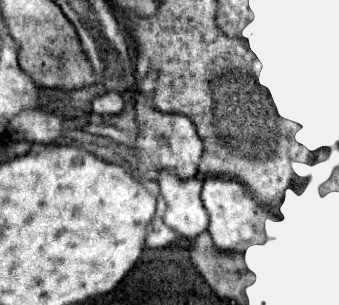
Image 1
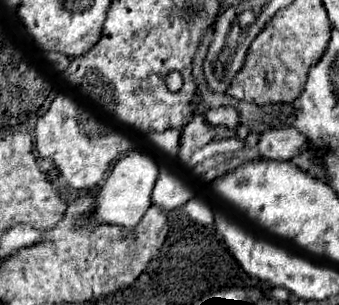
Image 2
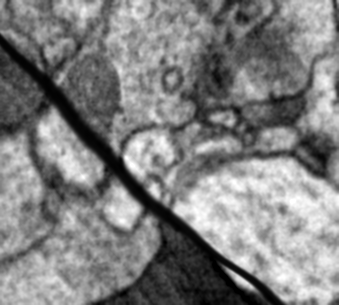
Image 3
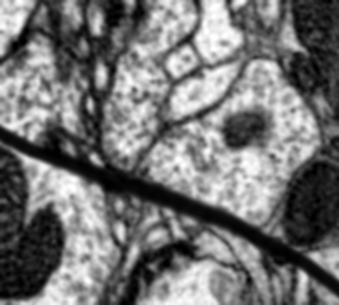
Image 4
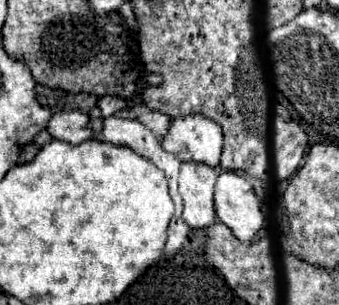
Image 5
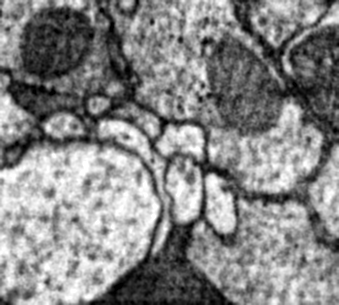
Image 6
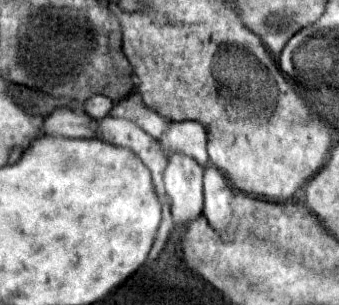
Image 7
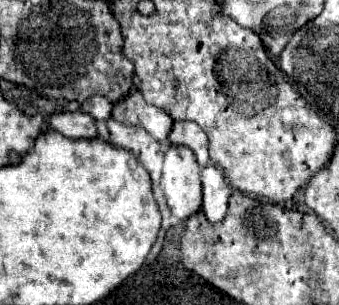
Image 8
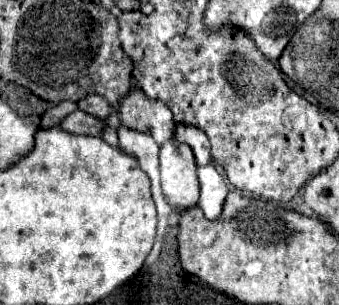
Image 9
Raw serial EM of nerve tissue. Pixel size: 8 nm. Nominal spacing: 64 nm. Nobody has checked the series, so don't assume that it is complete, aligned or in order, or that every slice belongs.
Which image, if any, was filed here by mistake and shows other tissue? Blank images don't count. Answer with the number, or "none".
4

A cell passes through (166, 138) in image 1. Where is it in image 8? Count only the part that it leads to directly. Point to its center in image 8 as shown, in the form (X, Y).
(184, 134)

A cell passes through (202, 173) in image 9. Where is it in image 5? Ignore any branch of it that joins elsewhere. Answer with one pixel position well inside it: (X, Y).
(237, 211)

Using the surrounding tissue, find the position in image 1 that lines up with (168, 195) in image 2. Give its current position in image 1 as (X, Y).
(191, 221)

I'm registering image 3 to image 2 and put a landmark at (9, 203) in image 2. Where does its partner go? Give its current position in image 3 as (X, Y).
(7, 207)

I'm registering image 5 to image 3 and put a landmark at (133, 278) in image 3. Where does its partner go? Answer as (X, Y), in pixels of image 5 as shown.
(240, 291)

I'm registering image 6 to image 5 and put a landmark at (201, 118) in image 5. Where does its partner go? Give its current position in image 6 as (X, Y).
(180, 118)

